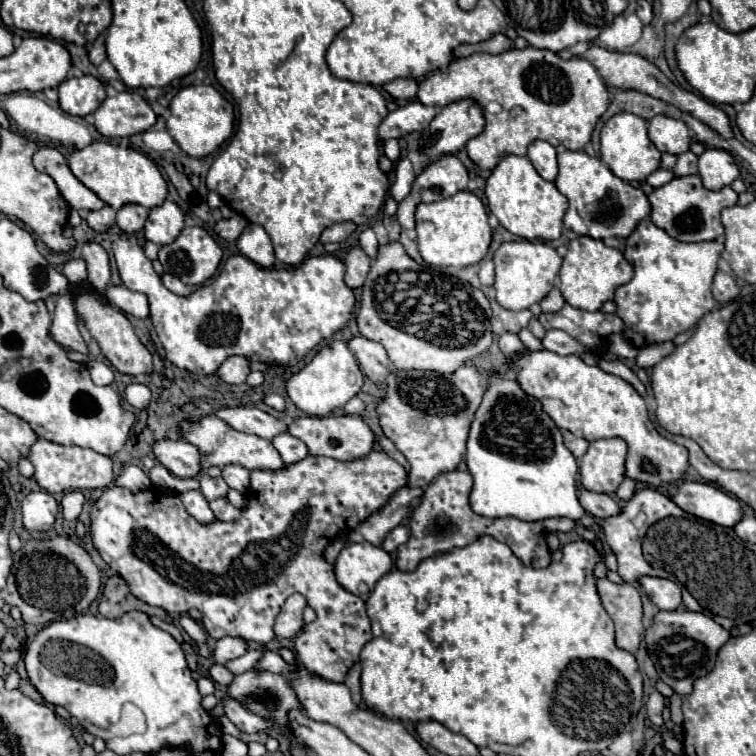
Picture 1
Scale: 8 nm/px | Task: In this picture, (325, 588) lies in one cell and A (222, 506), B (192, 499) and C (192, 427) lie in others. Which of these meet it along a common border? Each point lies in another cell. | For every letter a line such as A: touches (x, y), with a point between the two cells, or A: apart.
A: touches (230, 522)
B: touches (191, 514)
C: touches (269, 469)

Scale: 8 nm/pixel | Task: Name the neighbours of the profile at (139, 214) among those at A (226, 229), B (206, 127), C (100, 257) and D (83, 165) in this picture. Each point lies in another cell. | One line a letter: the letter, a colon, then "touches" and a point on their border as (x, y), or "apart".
A: apart
B: apart
C: apart
D: touches (135, 203)

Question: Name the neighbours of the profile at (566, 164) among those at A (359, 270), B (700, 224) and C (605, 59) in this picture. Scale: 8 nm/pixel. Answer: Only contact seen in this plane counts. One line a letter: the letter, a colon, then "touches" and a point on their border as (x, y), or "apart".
A: apart
B: touches (649, 206)
C: apart

